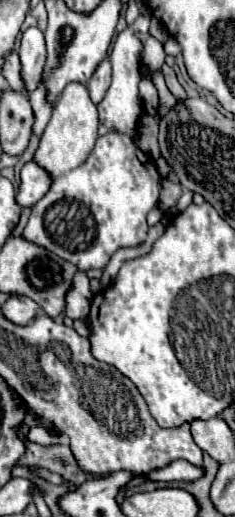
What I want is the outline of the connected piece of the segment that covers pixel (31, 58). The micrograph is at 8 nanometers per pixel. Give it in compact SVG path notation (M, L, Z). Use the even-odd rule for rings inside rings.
M29 28L23 32L19 46L19 62L21 62L25 92L31 94L39 86L41 66L45 64L45 38L39 28Z

